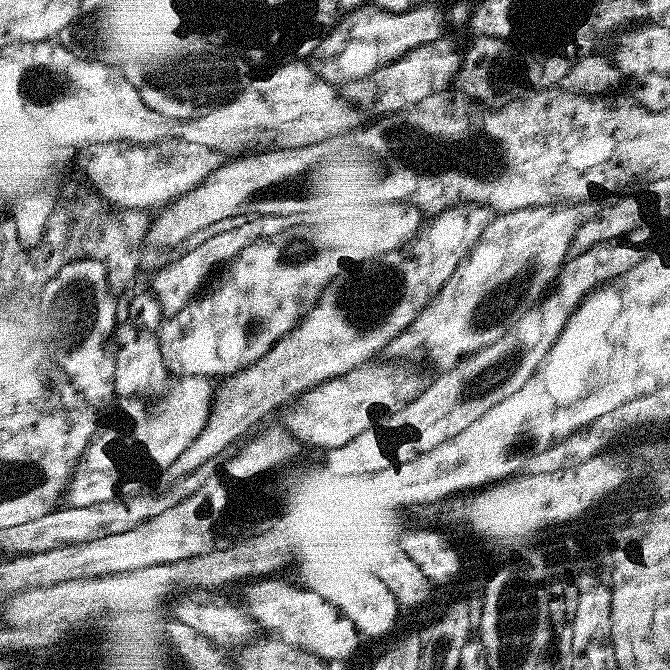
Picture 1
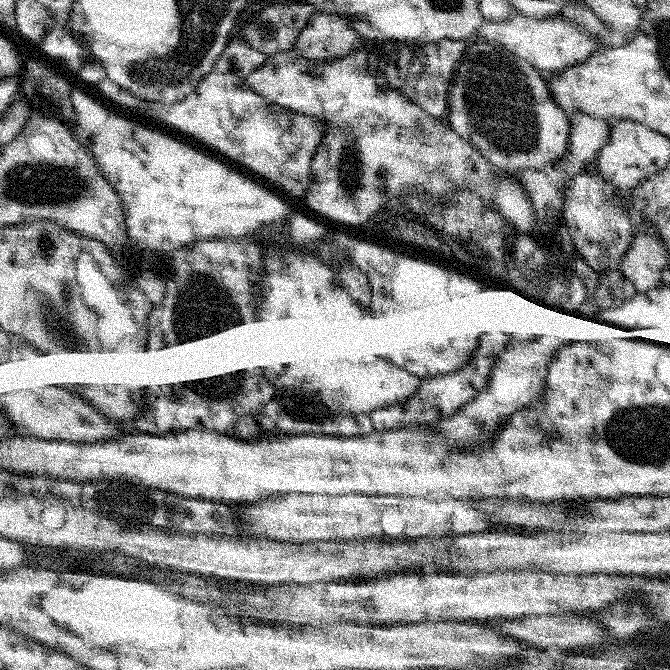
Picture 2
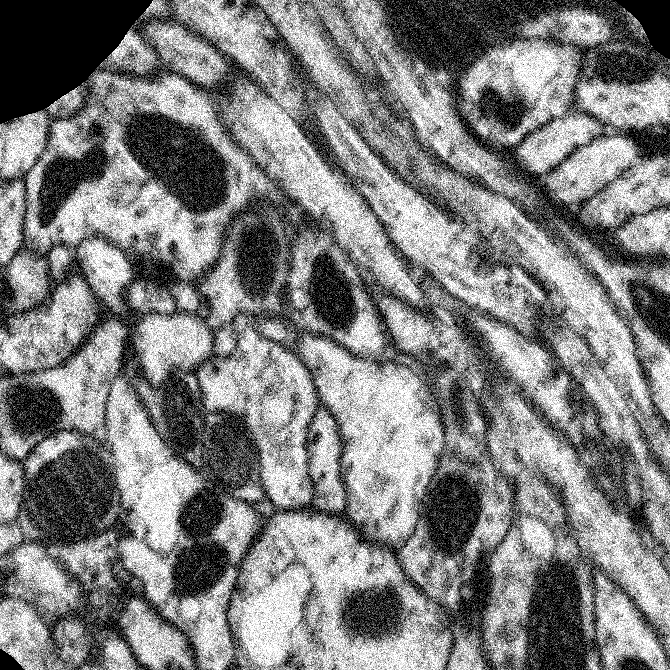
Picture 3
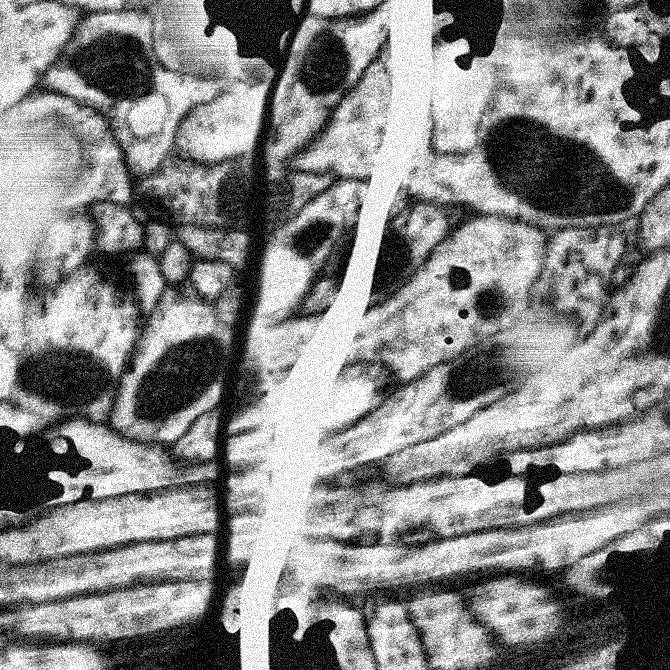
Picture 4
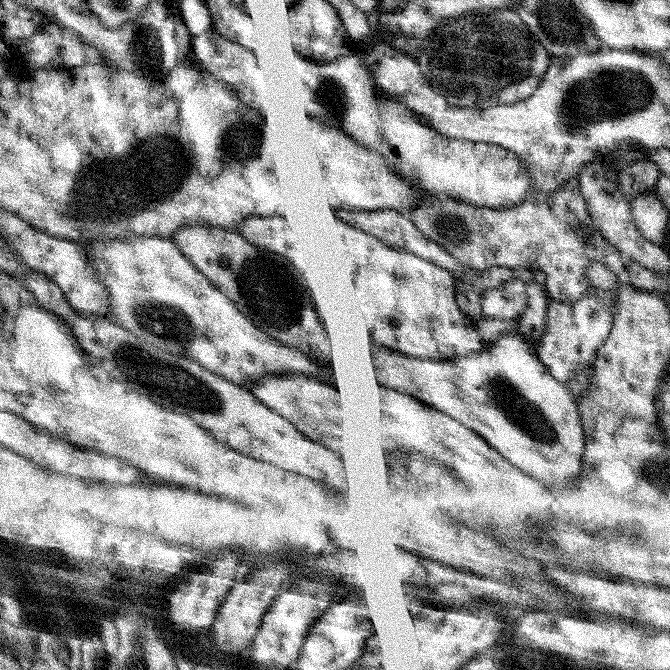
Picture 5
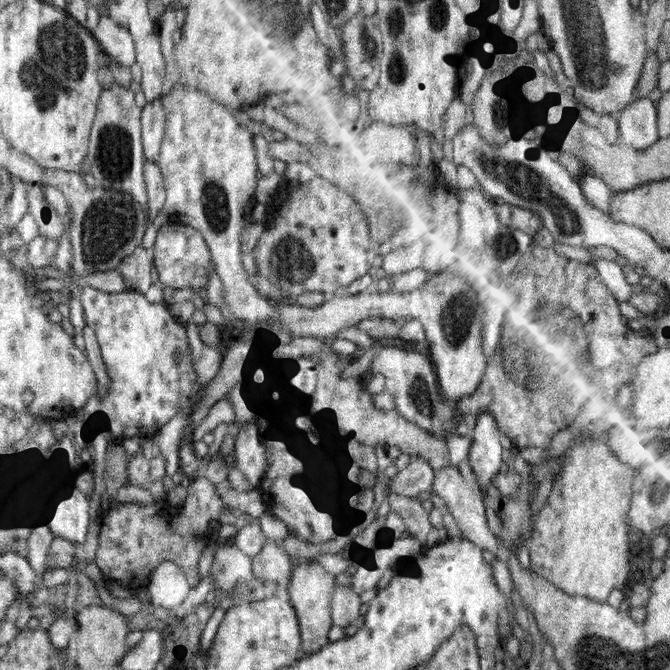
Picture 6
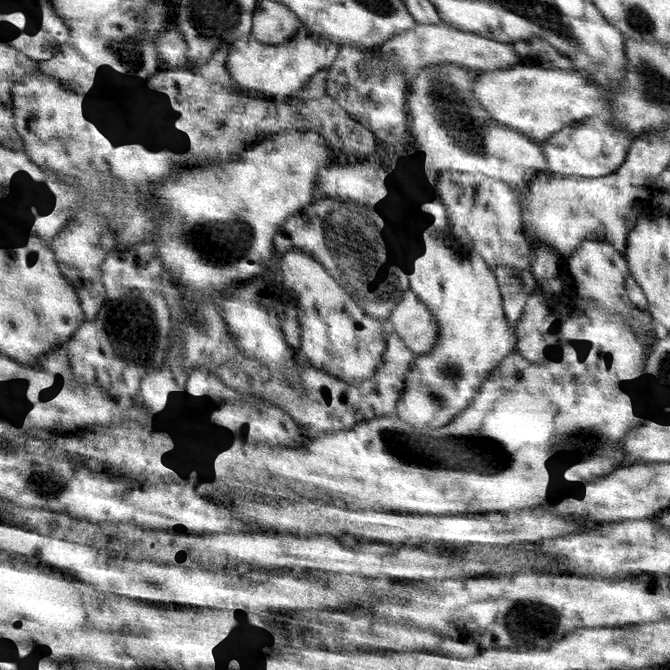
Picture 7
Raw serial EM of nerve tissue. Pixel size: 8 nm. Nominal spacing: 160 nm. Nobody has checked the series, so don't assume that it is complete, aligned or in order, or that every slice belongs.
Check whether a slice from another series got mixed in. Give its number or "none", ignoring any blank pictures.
6

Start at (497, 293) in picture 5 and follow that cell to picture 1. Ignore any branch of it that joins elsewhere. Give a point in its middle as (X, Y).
(145, 311)

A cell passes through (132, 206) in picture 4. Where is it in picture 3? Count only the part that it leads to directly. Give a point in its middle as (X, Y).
(176, 414)

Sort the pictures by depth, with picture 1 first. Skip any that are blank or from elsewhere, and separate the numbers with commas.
1, 5, 4, 3, 2, 7

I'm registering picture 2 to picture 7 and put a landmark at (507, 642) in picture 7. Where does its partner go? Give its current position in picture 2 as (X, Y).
(603, 632)

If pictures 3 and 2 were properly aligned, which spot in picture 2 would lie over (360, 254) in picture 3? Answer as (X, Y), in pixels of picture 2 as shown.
(466, 495)

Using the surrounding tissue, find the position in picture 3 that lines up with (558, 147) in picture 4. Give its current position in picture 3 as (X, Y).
(367, 641)

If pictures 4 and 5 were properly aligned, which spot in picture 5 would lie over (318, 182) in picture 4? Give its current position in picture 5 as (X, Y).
(344, 209)

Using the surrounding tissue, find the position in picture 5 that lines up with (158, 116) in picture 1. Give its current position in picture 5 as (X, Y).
(511, 110)

